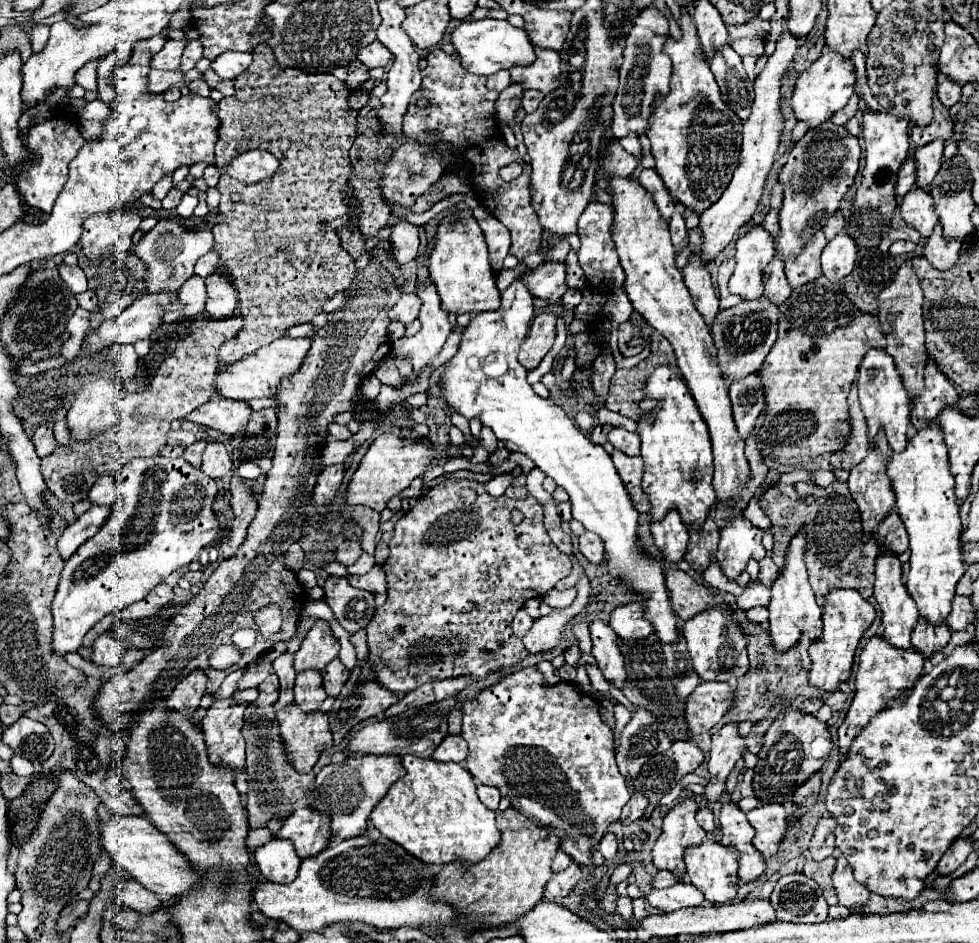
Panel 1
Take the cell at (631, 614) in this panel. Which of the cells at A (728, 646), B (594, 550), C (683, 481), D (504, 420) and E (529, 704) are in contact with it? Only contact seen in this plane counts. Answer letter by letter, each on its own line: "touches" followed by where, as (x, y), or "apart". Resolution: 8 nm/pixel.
A: apart
B: apart
C: apart
D: touches (645, 618)
E: apart

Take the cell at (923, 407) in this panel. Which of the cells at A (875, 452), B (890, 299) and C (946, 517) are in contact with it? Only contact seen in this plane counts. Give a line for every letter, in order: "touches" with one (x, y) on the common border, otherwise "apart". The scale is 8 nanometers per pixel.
A: apart
B: touches (923, 379)
C: touches (924, 423)

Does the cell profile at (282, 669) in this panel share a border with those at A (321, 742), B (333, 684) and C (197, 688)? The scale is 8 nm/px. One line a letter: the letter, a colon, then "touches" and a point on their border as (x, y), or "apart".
A: touches (284, 705)
B: apart
C: apart

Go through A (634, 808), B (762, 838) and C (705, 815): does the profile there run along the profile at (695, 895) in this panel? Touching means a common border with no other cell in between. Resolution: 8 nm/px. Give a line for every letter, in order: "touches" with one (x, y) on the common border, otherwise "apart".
A: apart
B: apart
C: apart

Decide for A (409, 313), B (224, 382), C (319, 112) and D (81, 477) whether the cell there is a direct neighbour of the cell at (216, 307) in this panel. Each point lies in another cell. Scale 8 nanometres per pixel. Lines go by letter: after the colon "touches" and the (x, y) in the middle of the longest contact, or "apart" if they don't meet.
A: apart
B: apart
C: touches (231, 285)
D: touches (222, 317)

